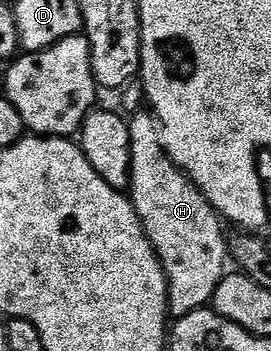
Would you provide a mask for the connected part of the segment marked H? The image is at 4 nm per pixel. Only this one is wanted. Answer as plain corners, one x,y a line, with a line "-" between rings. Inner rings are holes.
139,113
130,115
129,125
131,127
131,185
129,187
129,197
133,204
133,208
137,212
137,216
141,220
145,236
151,241
151,247
155,249
155,254
159,258
159,262
162,264
163,271
167,277
167,308
170,317
178,320
184,318
189,312
204,309
204,307
210,303
212,296
215,295
217,284
223,277
225,277
225,269
223,270
223,265
226,264
227,258
229,262
229,242
227,246
226,240
223,239
224,223
221,221
219,215
216,214
215,209
205,200
205,196
202,192
191,183
191,179
171,161
171,155
167,153
162,137
157,140
149,140
149,134
147,134
145,142
139,144

